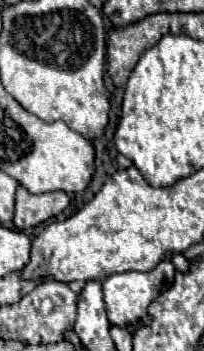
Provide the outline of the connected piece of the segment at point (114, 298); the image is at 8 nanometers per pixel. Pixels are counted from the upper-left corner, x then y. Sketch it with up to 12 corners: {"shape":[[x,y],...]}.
{"shape":[[175,267],[115,273],[103,281],[111,325],[135,323],[173,285]]}

